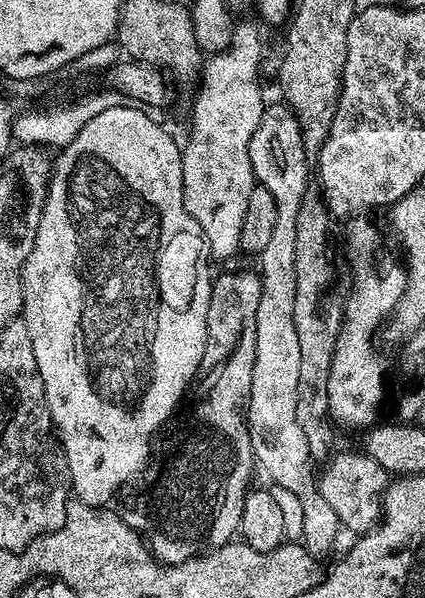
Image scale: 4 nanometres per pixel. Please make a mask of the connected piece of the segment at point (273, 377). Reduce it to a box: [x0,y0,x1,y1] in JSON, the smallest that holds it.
[246,111,341,557]

